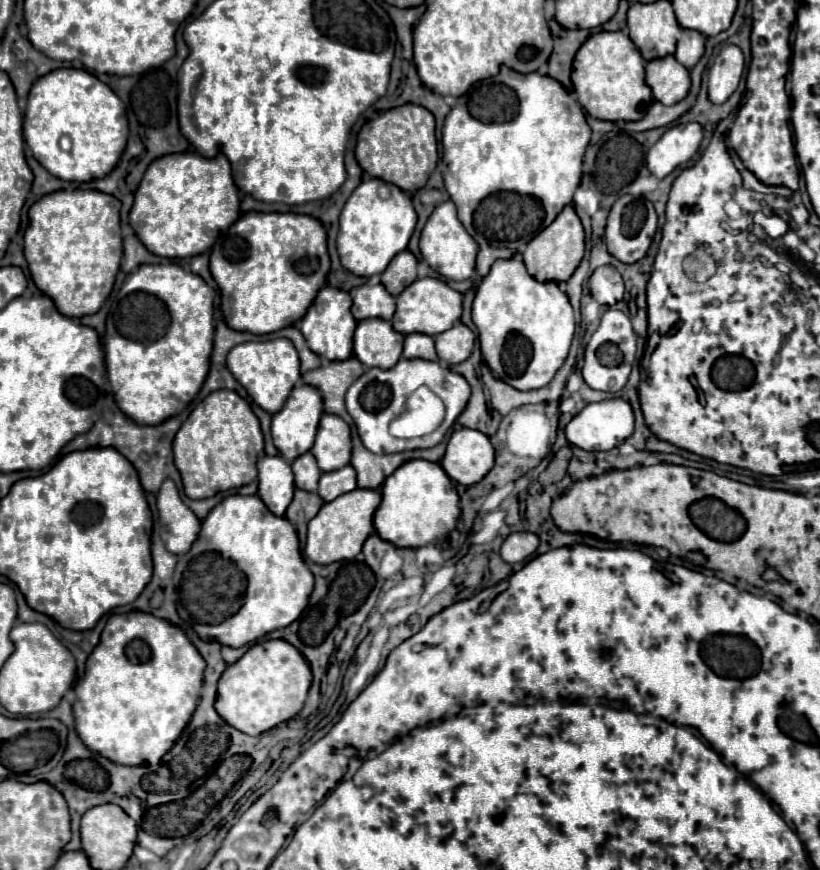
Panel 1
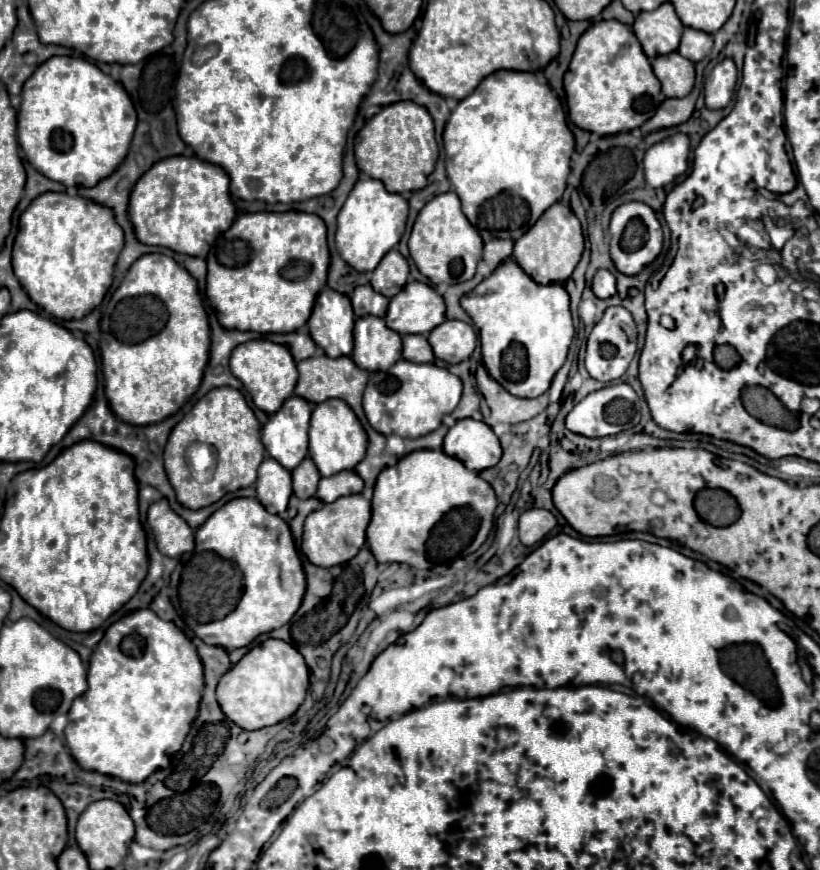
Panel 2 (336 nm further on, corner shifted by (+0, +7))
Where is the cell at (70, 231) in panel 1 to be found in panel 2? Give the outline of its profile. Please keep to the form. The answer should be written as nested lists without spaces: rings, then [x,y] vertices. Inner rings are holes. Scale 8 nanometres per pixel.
[[[45,192],[21,214],[13,244],[13,270],[29,298],[47,314],[77,320],[101,304],[121,250],[123,230],[111,208],[65,192]]]

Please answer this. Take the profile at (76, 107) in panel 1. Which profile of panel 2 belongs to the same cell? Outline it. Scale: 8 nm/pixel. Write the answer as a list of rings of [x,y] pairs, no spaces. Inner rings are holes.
[[[53,56],[43,62],[23,86],[23,102],[17,113],[17,140],[25,159],[43,176],[65,186],[95,186],[107,178],[127,156],[137,116],[129,94],[109,74],[103,74],[85,58]]]

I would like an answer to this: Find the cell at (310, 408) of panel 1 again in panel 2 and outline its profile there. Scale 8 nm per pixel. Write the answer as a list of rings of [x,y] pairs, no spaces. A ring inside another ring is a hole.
[[[289,396],[281,410],[269,416],[269,422],[263,426],[263,444],[271,458],[275,458],[283,468],[293,470],[305,456],[307,456],[307,432],[309,432],[309,418],[311,406],[301,396]]]

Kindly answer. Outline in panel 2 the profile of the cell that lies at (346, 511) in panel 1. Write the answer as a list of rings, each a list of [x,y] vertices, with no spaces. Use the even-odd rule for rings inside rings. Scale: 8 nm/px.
[[[351,494],[349,498],[337,498],[337,502],[323,504],[311,512],[305,520],[301,550],[315,566],[335,566],[351,560],[365,544],[365,530],[371,520],[371,502],[363,494]]]

